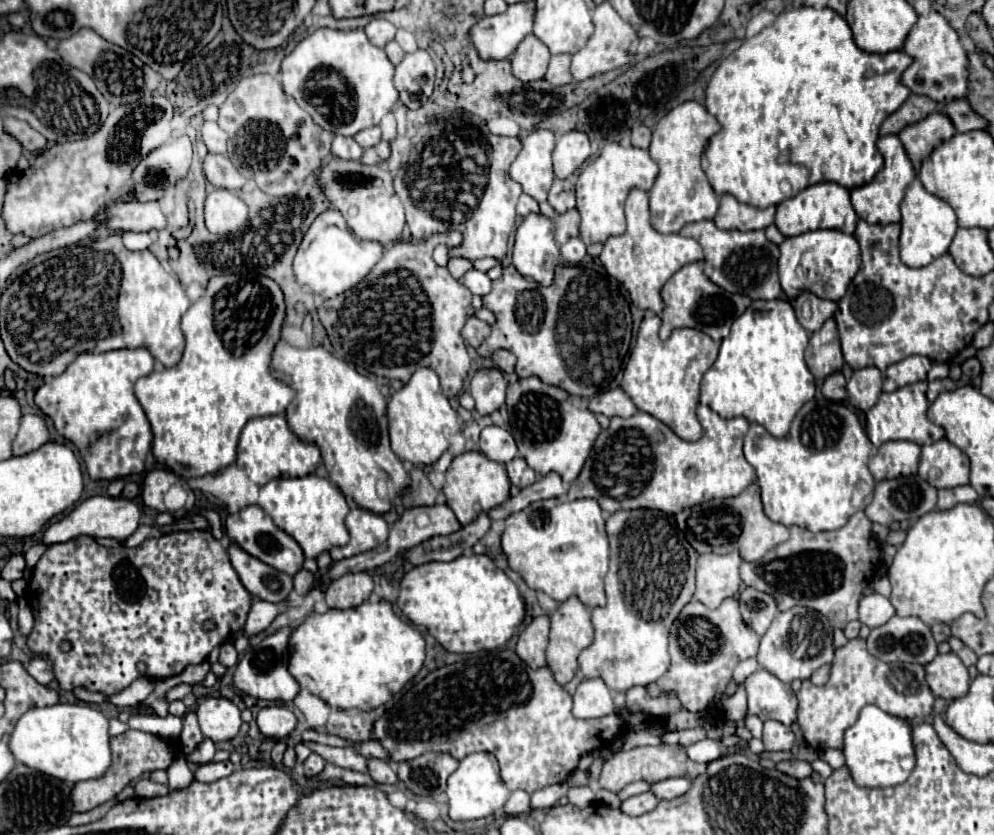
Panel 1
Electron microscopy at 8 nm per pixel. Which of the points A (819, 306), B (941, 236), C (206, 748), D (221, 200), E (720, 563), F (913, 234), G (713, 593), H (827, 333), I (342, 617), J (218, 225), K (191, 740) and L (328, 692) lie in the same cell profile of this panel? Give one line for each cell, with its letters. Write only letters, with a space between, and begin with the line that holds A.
A
B F
C
D J
E G
H
I L
K

